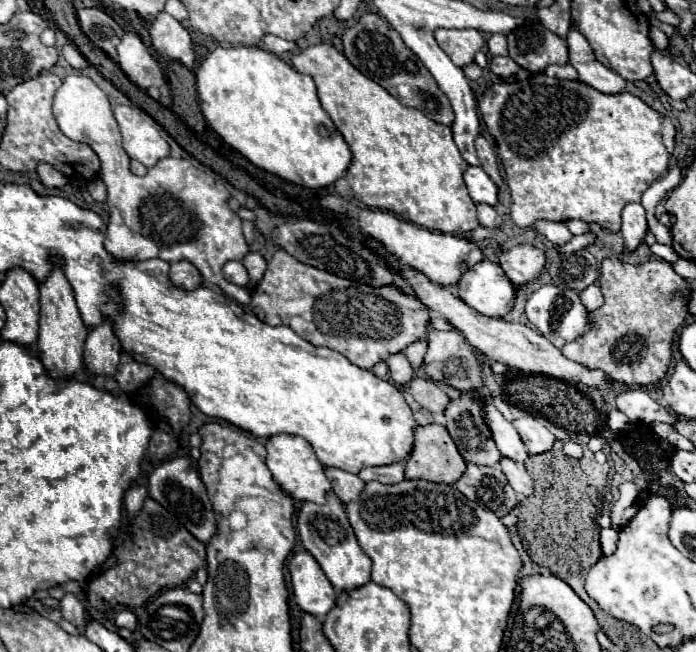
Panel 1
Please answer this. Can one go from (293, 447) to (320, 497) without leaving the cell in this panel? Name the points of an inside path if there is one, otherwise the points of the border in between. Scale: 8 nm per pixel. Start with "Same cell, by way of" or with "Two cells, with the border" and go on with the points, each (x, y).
Same cell, by way of (294, 456), (313, 491)

